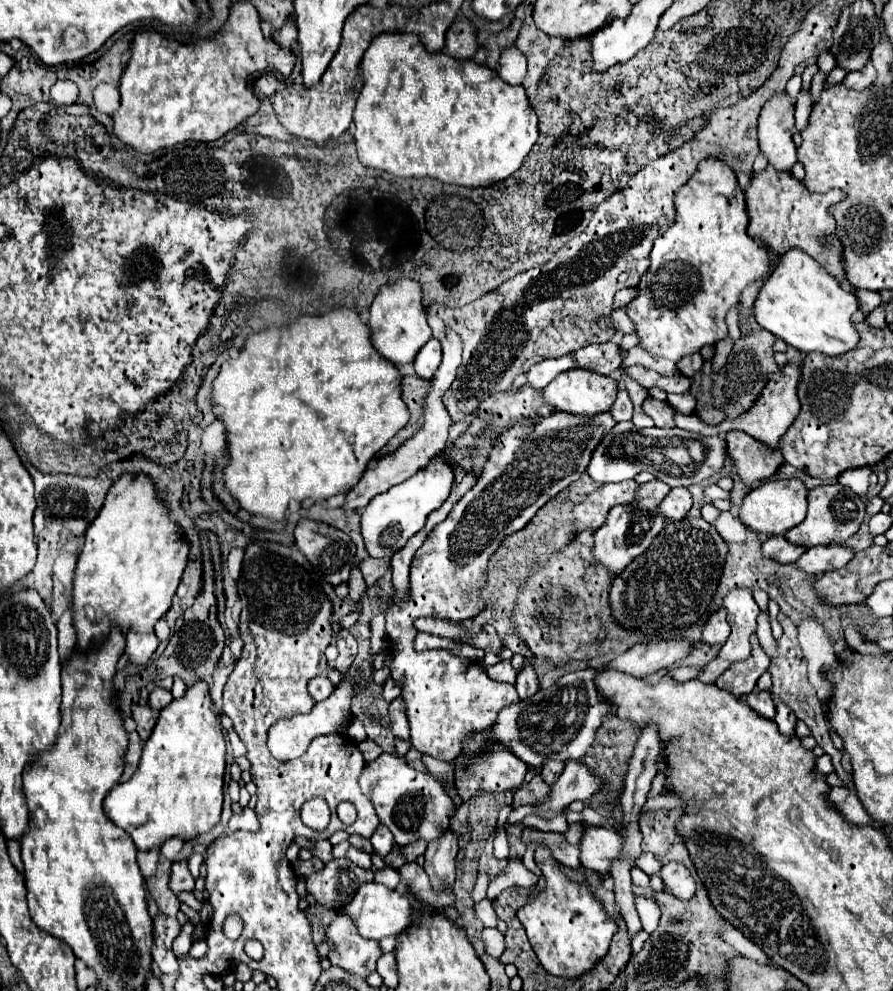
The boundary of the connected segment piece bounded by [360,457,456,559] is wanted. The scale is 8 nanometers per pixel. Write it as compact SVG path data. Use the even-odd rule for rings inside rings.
M432 457L426 469L420 469L414 477L406 479L402 485L380 493L366 505L362 511L362 537L366 541L366 549L372 557L392 557L398 549L406 545L406 541L424 527L428 513L438 509L450 495L454 487L454 469L450 463L442 461L442 457Z

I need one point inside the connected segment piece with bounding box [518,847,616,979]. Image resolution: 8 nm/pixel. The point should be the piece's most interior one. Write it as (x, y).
(569, 930)

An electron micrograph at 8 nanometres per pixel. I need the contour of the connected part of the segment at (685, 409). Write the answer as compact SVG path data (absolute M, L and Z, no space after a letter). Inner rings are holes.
M670 393L670 395L668 395L668 403L670 403L678 413L690 415L690 413L694 413L696 397L690 395L690 393L684 393L684 395L674 395L674 393Z

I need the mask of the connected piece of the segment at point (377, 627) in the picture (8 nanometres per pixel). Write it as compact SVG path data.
M384 613L382 615L376 615L376 623L372 623L372 629L374 629L372 651L374 653L380 653L386 647L386 643L384 643Z

